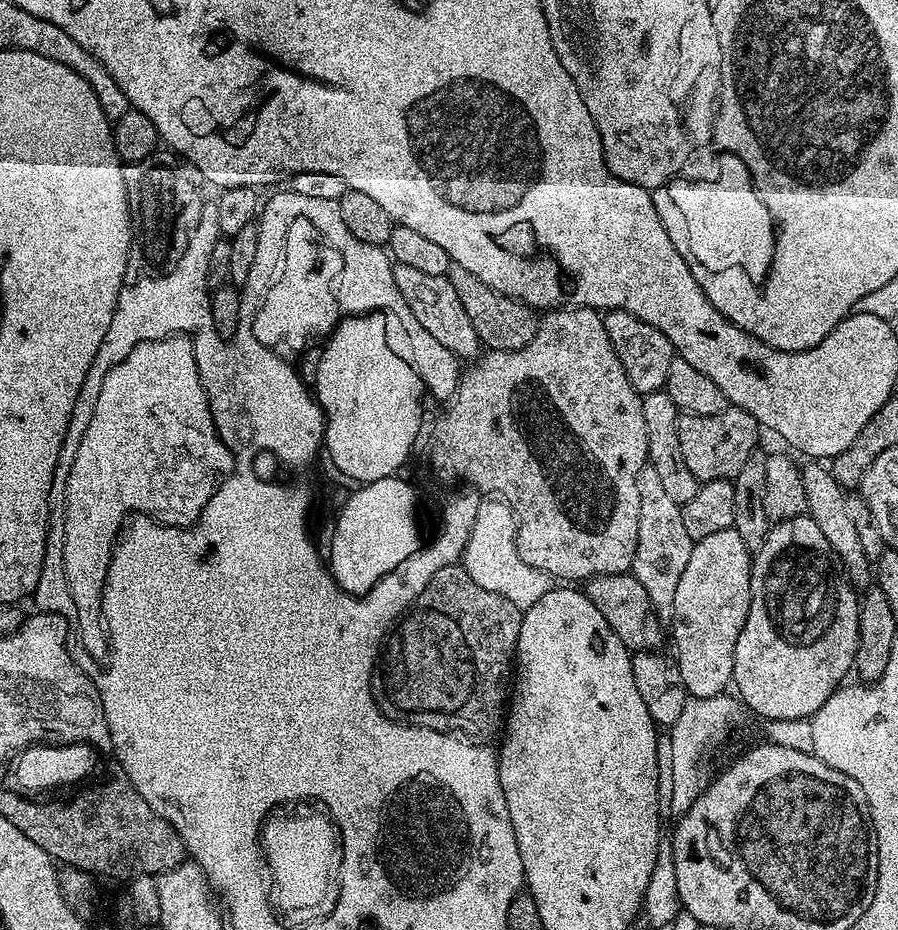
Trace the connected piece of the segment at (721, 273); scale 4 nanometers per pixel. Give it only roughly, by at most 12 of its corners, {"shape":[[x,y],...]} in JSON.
{"shape":[[671,179],[658,223],[690,274],[767,296],[780,220],[764,192]]}

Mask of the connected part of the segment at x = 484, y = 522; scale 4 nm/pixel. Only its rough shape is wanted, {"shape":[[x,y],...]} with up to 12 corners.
{"shape":[[499,498],[475,509],[468,567],[485,588],[531,604],[550,577],[516,547]]}

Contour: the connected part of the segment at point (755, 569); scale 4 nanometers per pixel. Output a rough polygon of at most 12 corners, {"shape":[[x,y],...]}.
{"shape":[[805,514],[751,557],[731,683],[807,720],[845,683],[860,600]]}

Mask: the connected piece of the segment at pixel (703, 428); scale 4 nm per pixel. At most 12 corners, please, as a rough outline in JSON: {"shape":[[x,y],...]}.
{"shape":[[748,411],[677,415],[682,462],[732,480],[762,432]]}

